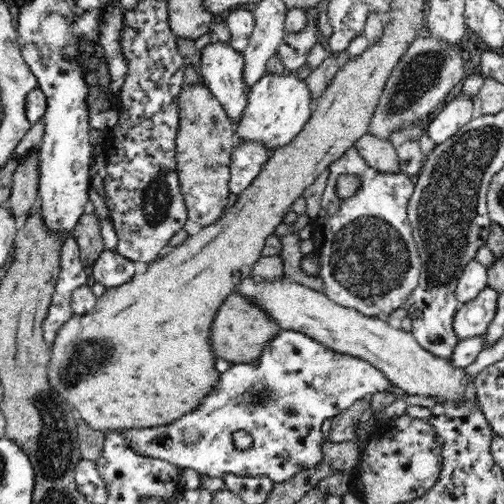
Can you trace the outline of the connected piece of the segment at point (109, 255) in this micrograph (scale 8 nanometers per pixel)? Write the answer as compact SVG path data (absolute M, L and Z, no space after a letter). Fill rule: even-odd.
M104 249L91 269L94 282L103 284L106 290L118 288L135 275L134 263L112 249Z

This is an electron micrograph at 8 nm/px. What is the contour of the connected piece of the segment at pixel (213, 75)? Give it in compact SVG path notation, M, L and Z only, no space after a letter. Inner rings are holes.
M214 38L201 52L200 70L202 78L204 78L203 84L218 100L218 103L223 106L225 113L230 117L233 124L236 124L242 118L242 112L244 112L249 98L249 87L244 83L244 77L242 77L244 66L244 55L241 52L234 50L228 43L222 44Z

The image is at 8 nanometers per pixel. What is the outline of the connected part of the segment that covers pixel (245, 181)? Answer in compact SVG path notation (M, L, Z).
M237 141L233 146L229 173L229 191L239 195L258 176L271 153L256 141Z

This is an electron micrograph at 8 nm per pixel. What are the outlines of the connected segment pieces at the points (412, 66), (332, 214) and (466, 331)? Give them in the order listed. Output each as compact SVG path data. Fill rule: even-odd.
M432 36L415 39L394 66L390 78L386 80L382 97L370 120L368 133L389 140L389 136L401 130L404 125L425 123L440 104L446 104L446 98L454 86L464 80L465 59L462 58L461 52L459 46L438 42L438 39Z
M355 147L348 148L348 150L346 150L346 152L344 152L338 160L336 160L336 162L330 164L328 169L330 180L326 183L322 195L322 216L320 216L320 220L322 220L322 234L324 234L324 240L322 240L322 252L316 250L318 253L318 263L321 264L321 267L318 268L318 271L320 271L318 277L322 278L324 294L329 300L332 300L334 303L341 305L344 308L352 308L365 316L376 317L385 321L392 312L404 306L404 303L408 300L408 298L410 298L410 293L414 292L414 288L418 287L419 279L421 278L422 261L420 260L420 255L417 251L416 243L414 242L413 228L411 227L407 215L407 204L410 200L412 200L411 196L415 188L414 179L406 173L382 173L372 168L359 155L359 152L355 149ZM343 174L358 175L358 177L360 177L360 188L358 188L358 190L356 190L356 194L354 194L354 196L350 196L350 198L338 198L335 193L334 181L337 177Z
M485 288L478 296L460 306L454 316L454 335L458 341L483 336L496 316L498 304L496 290Z

